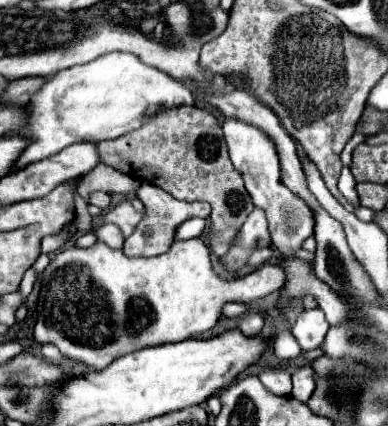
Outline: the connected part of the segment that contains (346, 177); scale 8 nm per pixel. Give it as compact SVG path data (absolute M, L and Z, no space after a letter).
M343 167L338 180L338 189L348 202L353 205L359 205L359 198L355 186L356 181L350 171L350 168Z

